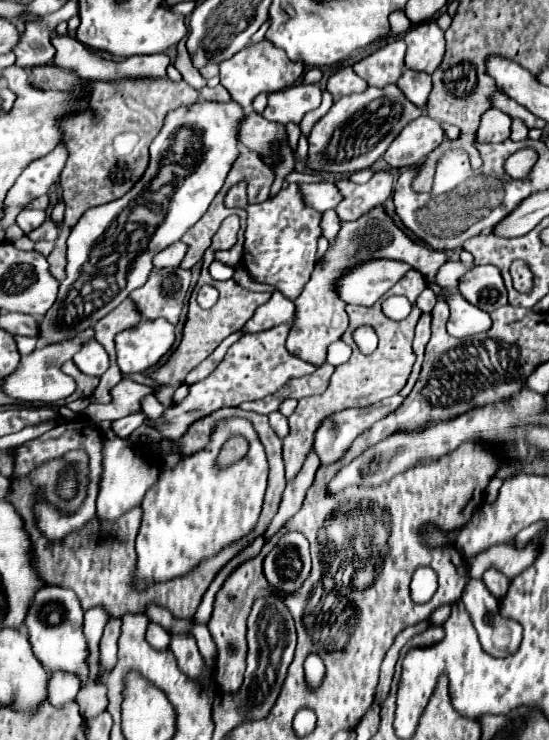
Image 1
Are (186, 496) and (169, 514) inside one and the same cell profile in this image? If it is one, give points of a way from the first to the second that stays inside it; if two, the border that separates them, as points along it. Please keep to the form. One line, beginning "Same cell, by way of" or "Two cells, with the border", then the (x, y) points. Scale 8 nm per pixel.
Same cell, by way of (173, 502)

